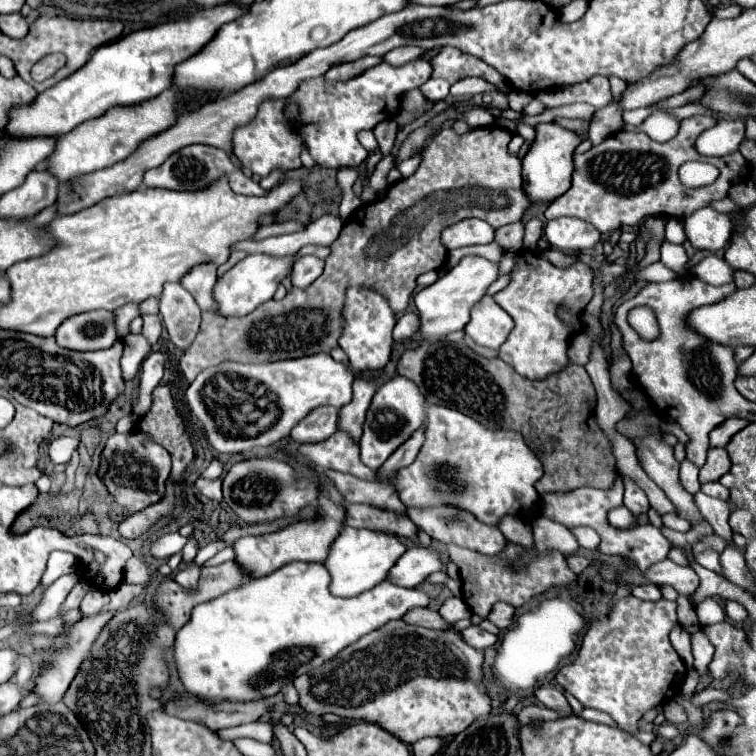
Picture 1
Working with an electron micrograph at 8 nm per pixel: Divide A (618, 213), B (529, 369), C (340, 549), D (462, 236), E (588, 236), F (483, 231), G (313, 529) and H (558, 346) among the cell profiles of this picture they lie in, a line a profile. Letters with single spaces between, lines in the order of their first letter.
A
B H
C
D F
E
G

